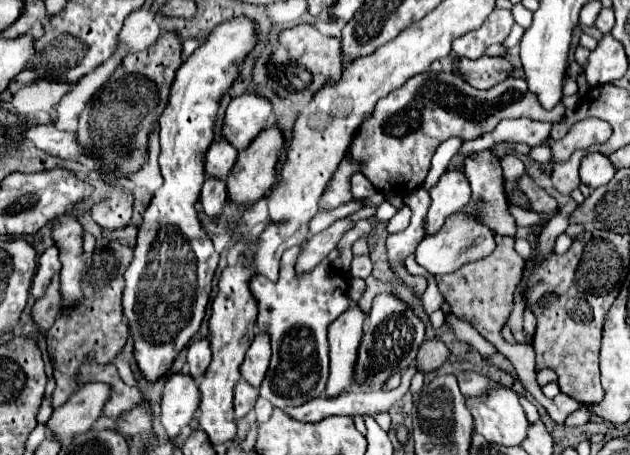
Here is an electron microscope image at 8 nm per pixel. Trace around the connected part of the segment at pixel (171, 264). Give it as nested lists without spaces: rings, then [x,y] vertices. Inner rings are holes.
[[[233,18],[219,24],[209,34],[209,38],[177,70],[175,82],[171,86],[169,106],[165,108],[159,120],[161,126],[159,166],[165,182],[155,192],[153,200],[149,202],[143,214],[143,222],[137,234],[135,256],[125,272],[125,292],[123,292],[125,320],[129,324],[131,338],[133,338],[133,356],[143,378],[151,384],[169,372],[173,360],[197,334],[205,316],[205,308],[211,296],[211,280],[217,270],[219,254],[215,252],[213,242],[207,238],[207,234],[201,228],[195,202],[199,200],[199,192],[205,182],[205,152],[213,142],[213,126],[219,108],[219,98],[229,90],[229,86],[239,76],[239,64],[243,62],[247,52],[253,50],[255,40],[257,40],[255,24],[249,18]]]

